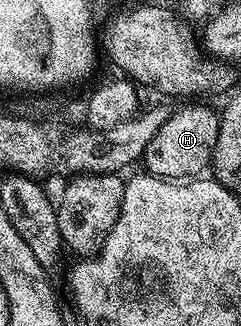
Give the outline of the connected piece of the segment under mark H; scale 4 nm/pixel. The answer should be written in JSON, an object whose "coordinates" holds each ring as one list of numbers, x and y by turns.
{"coordinates":[[188,101,185,107,176,107,172,115,162,125,162,129,158,129,158,133,154,133,154,137,150,141,150,145,146,145,144,157,142,160,143,170,149,175,157,175,163,179,191,179,200,177,209,170,212,162,212,154,214,153,214,145,218,141,218,125,220,124,220,116,217,108,207,107,204,101]]}

